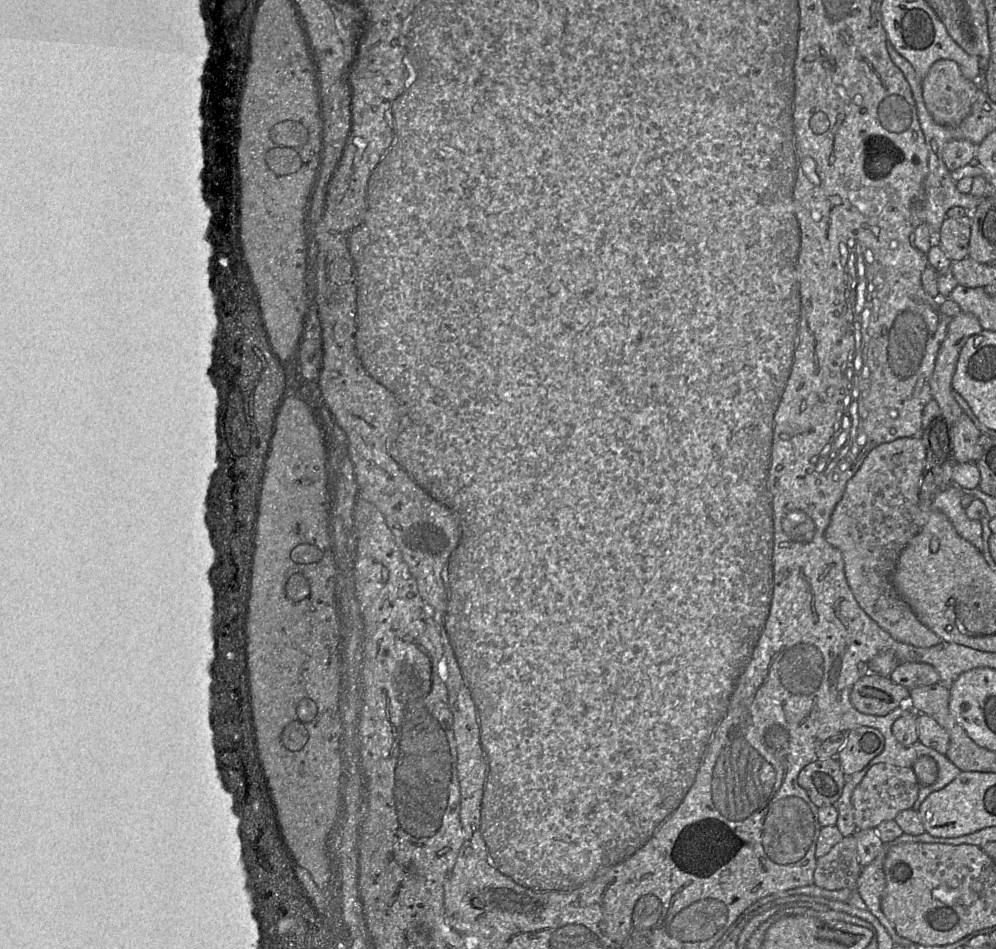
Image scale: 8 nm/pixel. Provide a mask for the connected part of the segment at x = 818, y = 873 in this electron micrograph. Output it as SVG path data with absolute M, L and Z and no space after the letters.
M854 836L843 837L816 861L814 885L826 890L855 888L862 870Z

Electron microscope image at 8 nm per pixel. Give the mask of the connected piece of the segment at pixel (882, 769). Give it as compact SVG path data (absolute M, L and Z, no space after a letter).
M887 763L871 766L852 793L857 830L875 830L882 822L894 820L901 811L912 809L920 786L912 768L901 768Z

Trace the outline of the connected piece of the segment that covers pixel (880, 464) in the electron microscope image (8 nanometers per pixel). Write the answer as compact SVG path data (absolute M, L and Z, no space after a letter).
M920 436L901 437L873 448L848 481L824 533L826 541L841 552L847 582L864 612L895 640L916 647L935 646L943 640L922 624L910 606L898 595L892 583L892 575L900 553L921 531L928 518L927 504L931 502L920 499L925 461L926 449Z

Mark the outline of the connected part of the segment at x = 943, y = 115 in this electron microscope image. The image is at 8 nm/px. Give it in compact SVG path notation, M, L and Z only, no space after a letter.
M952 60L934 62L922 80L922 97L934 121L943 126L956 126L970 113L980 85L963 76L959 66Z

